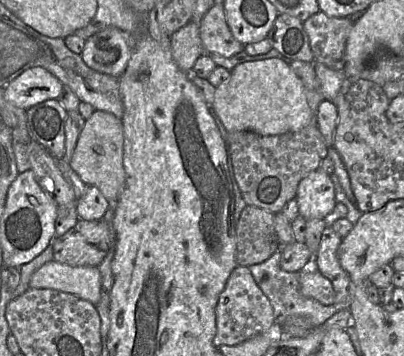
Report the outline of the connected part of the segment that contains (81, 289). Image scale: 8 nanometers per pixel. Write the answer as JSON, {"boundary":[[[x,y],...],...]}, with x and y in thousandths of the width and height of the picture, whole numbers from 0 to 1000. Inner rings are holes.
{"boundary":[[[126,730],[82,767],[72,809],[173,823],[235,860],[250,834],[250,775],[238,747],[173,747]]]}

